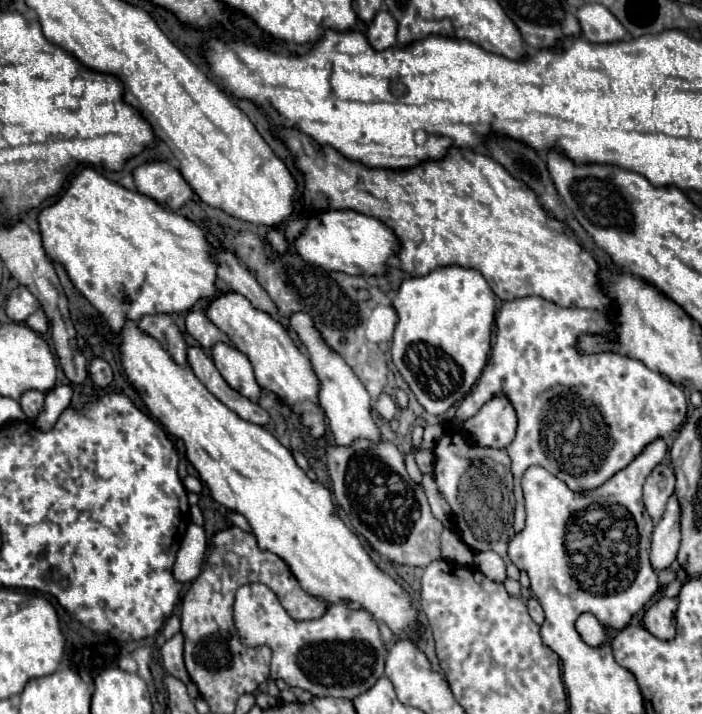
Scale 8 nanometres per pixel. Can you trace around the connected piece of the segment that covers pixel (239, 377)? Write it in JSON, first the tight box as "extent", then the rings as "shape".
{"extent":[212,344,260,402],"shape":[[[216,344],[212,350],[212,360],[230,388],[238,390],[248,400],[258,402],[260,386],[256,384],[252,364],[238,348],[226,346],[226,344]]]}

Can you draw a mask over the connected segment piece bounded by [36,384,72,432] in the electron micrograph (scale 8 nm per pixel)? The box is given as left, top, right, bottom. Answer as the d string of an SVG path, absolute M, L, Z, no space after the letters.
M70 384L52 388L52 390L46 394L44 410L42 410L40 416L36 418L36 428L42 430L42 432L48 432L48 430L56 424L60 412L70 406L70 400L72 400L72 386L70 386Z

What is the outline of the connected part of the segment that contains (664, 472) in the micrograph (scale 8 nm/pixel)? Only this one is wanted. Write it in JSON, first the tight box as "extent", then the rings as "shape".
{"extent":[644,464,674,524],"shape":[[[662,464],[644,482],[644,506],[654,524],[664,516],[666,502],[674,494],[674,482],[674,472]]]}

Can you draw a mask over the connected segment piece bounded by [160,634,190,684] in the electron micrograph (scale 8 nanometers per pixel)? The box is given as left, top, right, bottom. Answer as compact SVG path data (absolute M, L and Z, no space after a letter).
M176 634L174 638L170 638L164 646L162 646L162 662L164 662L164 670L168 674L172 674L174 678L182 680L184 684L190 682L190 676L184 668L184 658L182 658L182 652L184 652L184 636L182 634Z

